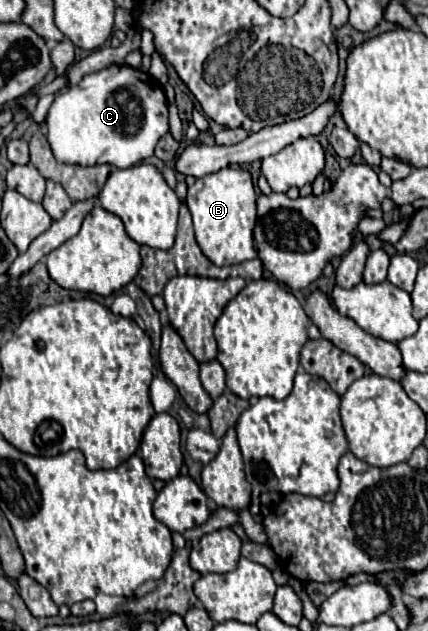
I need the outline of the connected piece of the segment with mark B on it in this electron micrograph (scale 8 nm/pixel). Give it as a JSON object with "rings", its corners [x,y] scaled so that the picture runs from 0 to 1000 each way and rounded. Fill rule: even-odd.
{"rings":[[[528,263],[500,276],[463,282],[439,298],[435,323],[453,349],[453,368],[472,403],[505,422],[547,422],[598,409],[589,365],[598,355],[598,304],[589,279],[565,263]]]}

